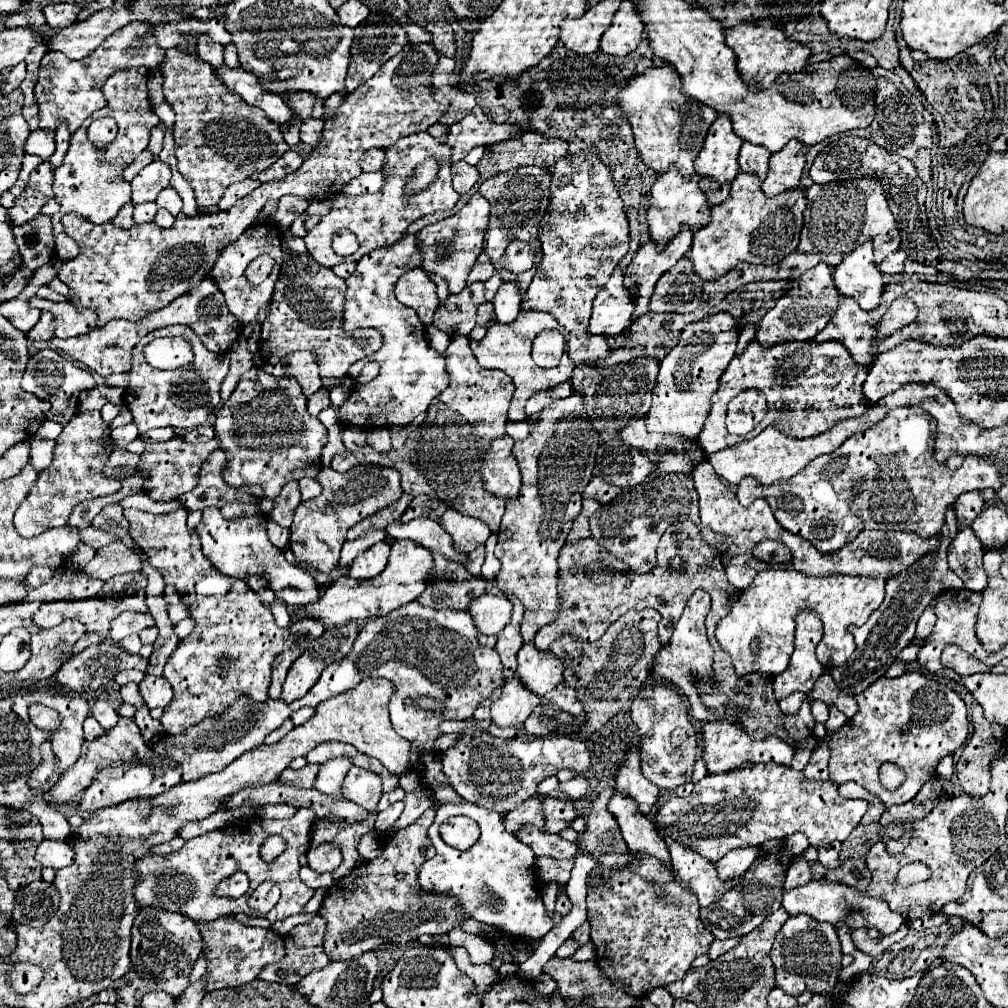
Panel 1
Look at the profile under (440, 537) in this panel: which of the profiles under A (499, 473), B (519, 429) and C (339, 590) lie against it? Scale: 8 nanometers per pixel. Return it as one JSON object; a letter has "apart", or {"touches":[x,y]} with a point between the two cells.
{"A":"apart","B":"apart","C":{"touches":[413,541]}}

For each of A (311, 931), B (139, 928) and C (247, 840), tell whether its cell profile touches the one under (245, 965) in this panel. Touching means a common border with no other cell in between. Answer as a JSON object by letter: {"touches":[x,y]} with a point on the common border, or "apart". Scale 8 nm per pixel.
{"A":{"touches":[278,961]},"B":{"touches":[201,936]},"C":{"touches":[216,919]}}

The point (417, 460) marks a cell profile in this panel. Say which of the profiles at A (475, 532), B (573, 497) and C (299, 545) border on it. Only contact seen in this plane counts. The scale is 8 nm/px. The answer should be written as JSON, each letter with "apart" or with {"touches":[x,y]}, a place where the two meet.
{"A":{"touches":[473,517]},"B":{"touches":[502,517]},"C":{"touches":[375,465]}}

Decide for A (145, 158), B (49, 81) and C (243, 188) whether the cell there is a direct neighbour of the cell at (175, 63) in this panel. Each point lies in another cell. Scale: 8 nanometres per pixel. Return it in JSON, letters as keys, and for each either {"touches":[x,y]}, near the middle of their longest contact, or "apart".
{"A":"apart","B":{"touches":[162,59]},"C":{"touches":[230,185]}}

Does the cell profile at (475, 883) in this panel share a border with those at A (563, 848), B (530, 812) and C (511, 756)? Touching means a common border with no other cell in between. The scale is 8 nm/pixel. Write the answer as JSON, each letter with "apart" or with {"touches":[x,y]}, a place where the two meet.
{"A":{"touches":[524,843]},"B":{"touches":[505,827]},"C":{"touches":[483,807]}}

